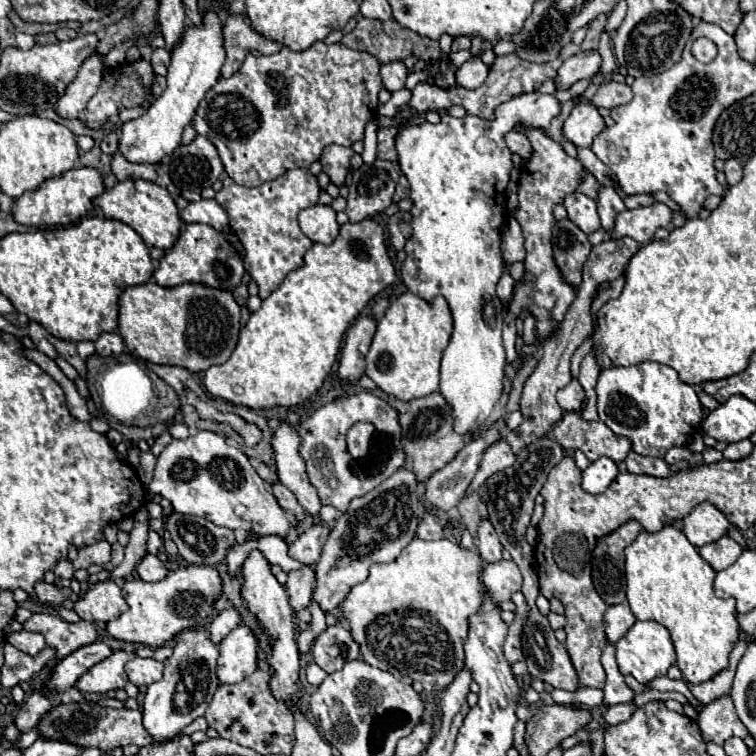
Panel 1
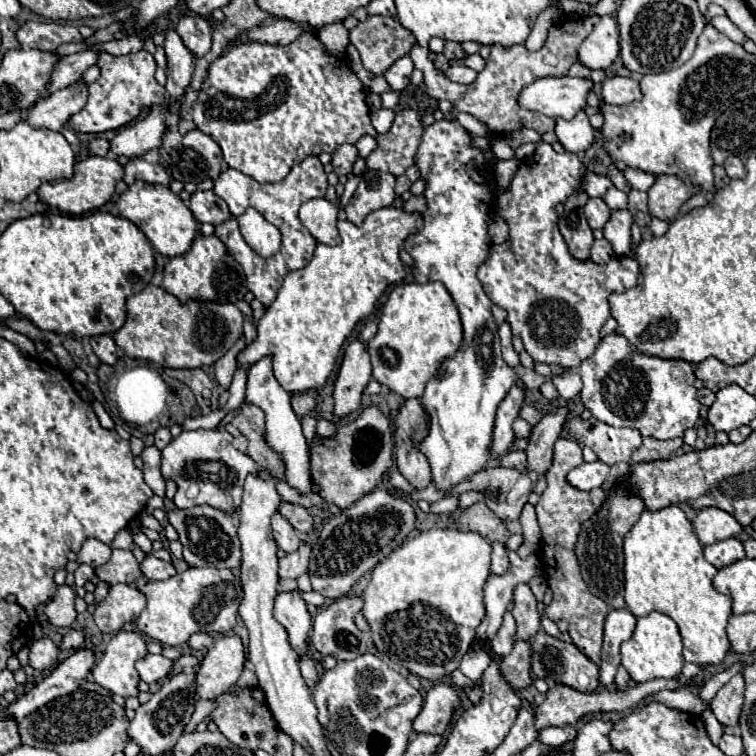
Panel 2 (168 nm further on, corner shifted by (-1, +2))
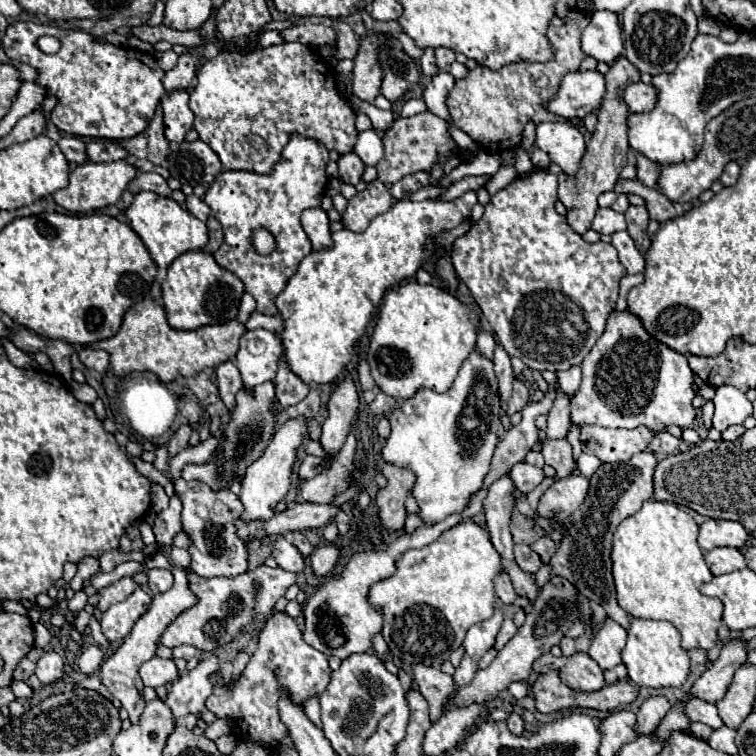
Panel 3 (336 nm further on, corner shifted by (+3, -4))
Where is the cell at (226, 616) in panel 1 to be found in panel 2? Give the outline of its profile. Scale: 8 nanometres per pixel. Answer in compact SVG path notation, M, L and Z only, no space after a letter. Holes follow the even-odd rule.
M198 632L198 634L190 636L190 640L188 640L188 648L190 648L190 650L200 650L200 652L204 652L206 648L212 646L212 642L214 642L214 640L212 640L208 634Z

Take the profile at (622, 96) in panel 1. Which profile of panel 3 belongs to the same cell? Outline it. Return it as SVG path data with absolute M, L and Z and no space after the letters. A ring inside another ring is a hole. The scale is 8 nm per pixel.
M630 84L624 90L624 102L628 104L630 112L650 112L654 108L654 88L650 84Z

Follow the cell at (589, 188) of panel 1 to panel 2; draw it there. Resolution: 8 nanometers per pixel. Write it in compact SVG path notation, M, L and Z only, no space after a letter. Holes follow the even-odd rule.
M612 188L612 190L608 190L608 192L606 192L604 202L606 202L612 210L622 210L622 208L626 208L626 206L628 206L628 196L626 196L624 192L620 192L620 190Z

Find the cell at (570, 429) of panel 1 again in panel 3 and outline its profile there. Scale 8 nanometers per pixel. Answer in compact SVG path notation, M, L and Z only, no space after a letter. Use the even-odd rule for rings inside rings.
M582 426L582 450L602 462L628 462L634 454L644 452L654 434L646 426L634 430L610 430L600 426Z

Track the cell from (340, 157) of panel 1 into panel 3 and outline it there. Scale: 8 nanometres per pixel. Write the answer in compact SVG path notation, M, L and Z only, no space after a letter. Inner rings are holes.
M350 152L338 158L338 174L342 182L356 186L362 178L362 170L364 170L364 162L358 158L358 154Z

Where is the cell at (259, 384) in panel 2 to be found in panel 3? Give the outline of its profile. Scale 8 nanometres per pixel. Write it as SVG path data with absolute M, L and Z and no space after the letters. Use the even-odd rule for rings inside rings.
M248 330L240 338L240 350L236 354L236 368L240 370L244 390L252 394L258 384L272 382L278 372L278 360L282 344L270 330Z

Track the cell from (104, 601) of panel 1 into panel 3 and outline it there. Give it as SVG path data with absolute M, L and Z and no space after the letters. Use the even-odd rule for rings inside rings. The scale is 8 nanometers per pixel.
M142 588L134 590L126 600L112 604L106 612L102 612L102 634L110 642L122 642L124 636L132 630L136 620L150 608L150 594L146 594Z

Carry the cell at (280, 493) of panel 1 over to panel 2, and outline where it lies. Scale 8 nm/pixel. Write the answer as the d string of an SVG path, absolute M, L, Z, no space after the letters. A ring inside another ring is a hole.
M284 502L280 508L280 514L302 534L308 534L312 530L312 516L308 514L306 508L298 506L298 504L288 504Z

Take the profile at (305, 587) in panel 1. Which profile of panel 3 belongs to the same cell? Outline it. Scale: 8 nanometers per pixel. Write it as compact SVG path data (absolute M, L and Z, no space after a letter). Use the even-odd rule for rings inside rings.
M274 612L266 626L258 636L258 648L252 654L244 674L234 684L222 684L214 690L214 694L206 700L206 708L212 710L218 718L236 718L240 726L236 732L240 740L256 740L268 748L274 748L282 736L286 736L286 728L278 718L278 696L280 688L286 688L296 704L302 704L310 694L320 694L330 682L328 656L314 650L304 642L302 632L292 616L286 612ZM278 670L278 676L274 676Z

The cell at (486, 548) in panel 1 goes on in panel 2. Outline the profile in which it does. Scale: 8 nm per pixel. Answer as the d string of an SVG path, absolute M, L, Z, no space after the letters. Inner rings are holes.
M492 542L492 568L490 568L490 572L496 576L502 576L502 574L506 574L506 568L508 568L508 556L506 556L504 546L500 542Z

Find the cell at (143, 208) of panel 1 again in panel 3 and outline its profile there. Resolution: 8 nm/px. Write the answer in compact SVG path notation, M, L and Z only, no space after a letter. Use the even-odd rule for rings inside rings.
M138 192L132 204L124 210L124 216L126 216L126 224L142 238L152 260L162 270L166 270L172 264L172 260L178 258L180 254L190 250L202 250L208 242L206 224L194 218L190 212L186 212L170 196L158 196L154 192Z

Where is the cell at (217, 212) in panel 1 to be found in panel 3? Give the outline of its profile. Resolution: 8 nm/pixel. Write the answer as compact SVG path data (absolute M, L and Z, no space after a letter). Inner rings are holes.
M194 194L186 198L186 208L202 222L206 222L210 218L210 206L202 198L196 198Z

